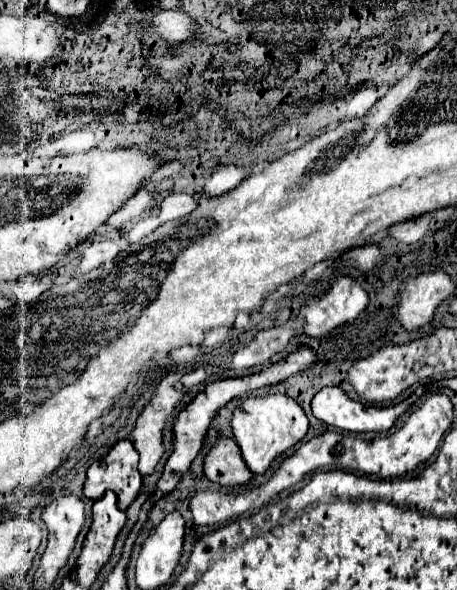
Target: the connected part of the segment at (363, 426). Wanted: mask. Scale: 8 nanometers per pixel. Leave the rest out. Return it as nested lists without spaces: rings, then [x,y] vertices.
[[[419,386],[415,392],[410,396],[410,399],[398,403],[398,405],[392,405],[392,407],[372,407],[372,405],[364,405],[360,401],[354,401],[350,399],[340,387],[324,387],[320,389],[310,407],[312,407],[312,413],[316,419],[320,419],[322,423],[326,425],[332,425],[332,427],[338,427],[342,431],[352,431],[352,433],[384,433],[388,431],[396,419],[412,405],[417,399],[419,399],[426,391],[424,386]]]

